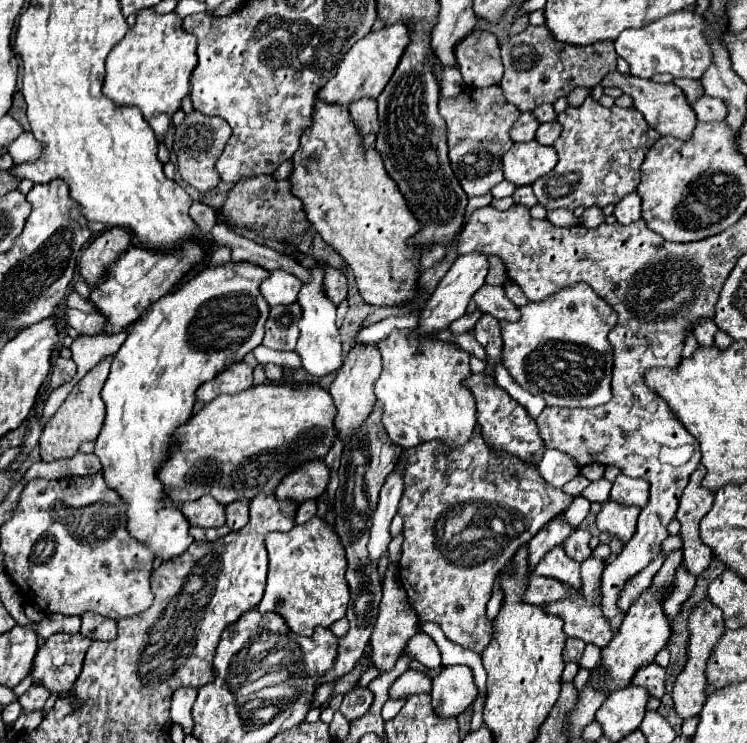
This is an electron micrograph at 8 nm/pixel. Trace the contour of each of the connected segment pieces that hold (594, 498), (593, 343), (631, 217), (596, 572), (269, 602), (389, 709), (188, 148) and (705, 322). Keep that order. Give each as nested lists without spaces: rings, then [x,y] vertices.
[[[596,480],[596,482],[592,482],[584,492],[582,492],[582,496],[584,498],[588,498],[590,502],[606,502],[608,498],[610,498],[610,488],[612,488],[612,482],[608,482],[608,480]]]
[[[576,282],[572,288],[560,288],[556,296],[540,302],[528,302],[520,306],[520,320],[506,322],[500,320],[502,328],[502,364],[524,390],[542,396],[548,406],[568,406],[568,408],[596,408],[612,398],[610,378],[612,378],[612,346],[608,342],[608,332],[616,324],[616,312],[604,302],[592,288],[584,282]]]
[[[636,192],[624,196],[624,198],[616,204],[614,216],[618,218],[620,224],[632,224],[632,222],[640,220],[640,218],[642,218],[642,212],[640,212],[640,196],[638,196]]]
[[[590,556],[588,560],[584,560],[580,564],[580,568],[582,568],[580,576],[582,576],[584,594],[588,596],[590,602],[600,600],[602,598],[602,594],[600,594],[600,576],[602,576],[602,570],[604,570],[604,562],[598,562]]]
[[[318,516],[308,520],[306,524],[294,526],[290,532],[272,532],[266,536],[266,550],[270,558],[268,570],[268,584],[262,602],[258,604],[260,612],[278,612],[292,632],[300,636],[312,636],[316,626],[330,626],[332,622],[344,618],[346,606],[350,602],[350,588],[344,580],[344,572],[348,568],[344,546],[340,538],[326,526],[326,522]]]
[[[400,698],[400,700],[388,700],[388,702],[384,704],[384,708],[382,708],[382,718],[384,718],[384,722],[392,720],[392,718],[400,712],[402,704],[404,704],[404,698]]]
[[[200,112],[188,114],[186,120],[176,128],[174,132],[174,152],[178,156],[178,172],[180,176],[196,190],[206,192],[216,188],[220,182],[220,176],[216,172],[216,160],[220,158],[220,152],[224,152],[224,144],[232,136],[232,130],[228,122],[220,116],[206,116]]]
[[[700,318],[694,324],[694,336],[698,338],[700,346],[710,346],[714,342],[714,334],[716,334],[716,324],[712,318]]]

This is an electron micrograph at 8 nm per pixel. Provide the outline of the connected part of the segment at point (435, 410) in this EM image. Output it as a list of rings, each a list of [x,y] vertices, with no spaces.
[[[396,330],[386,340],[378,342],[382,352],[382,374],[374,384],[376,400],[382,402],[384,414],[382,424],[394,446],[410,448],[428,440],[440,440],[446,448],[464,446],[476,426],[476,404],[470,396],[470,390],[462,384],[466,376],[470,376],[470,354],[458,346],[444,344],[442,340],[418,340],[410,330]]]

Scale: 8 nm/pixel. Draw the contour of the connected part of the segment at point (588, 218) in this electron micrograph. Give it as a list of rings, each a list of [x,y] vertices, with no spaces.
[[[588,208],[584,210],[584,214],[580,216],[580,224],[586,228],[598,228],[604,222],[604,212],[600,208]]]

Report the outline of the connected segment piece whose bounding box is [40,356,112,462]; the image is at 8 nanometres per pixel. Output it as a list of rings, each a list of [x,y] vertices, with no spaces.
[[[112,356],[102,358],[68,394],[68,398],[64,400],[64,404],[56,410],[56,414],[44,424],[44,432],[40,436],[40,454],[42,460],[52,462],[58,458],[68,458],[74,456],[78,452],[78,446],[86,440],[96,440],[102,422],[104,422],[104,400],[98,396],[106,378],[108,378],[108,370],[110,370],[110,362]]]

